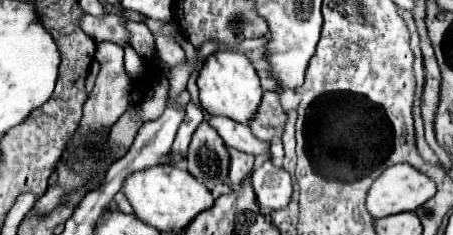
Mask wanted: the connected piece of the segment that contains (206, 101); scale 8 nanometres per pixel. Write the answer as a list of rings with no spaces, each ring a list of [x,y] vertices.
[[[219,50],[217,54],[211,54],[199,70],[197,86],[203,110],[215,116],[229,116],[241,124],[247,124],[251,120],[263,94],[255,68],[247,60],[247,56],[237,50]]]

